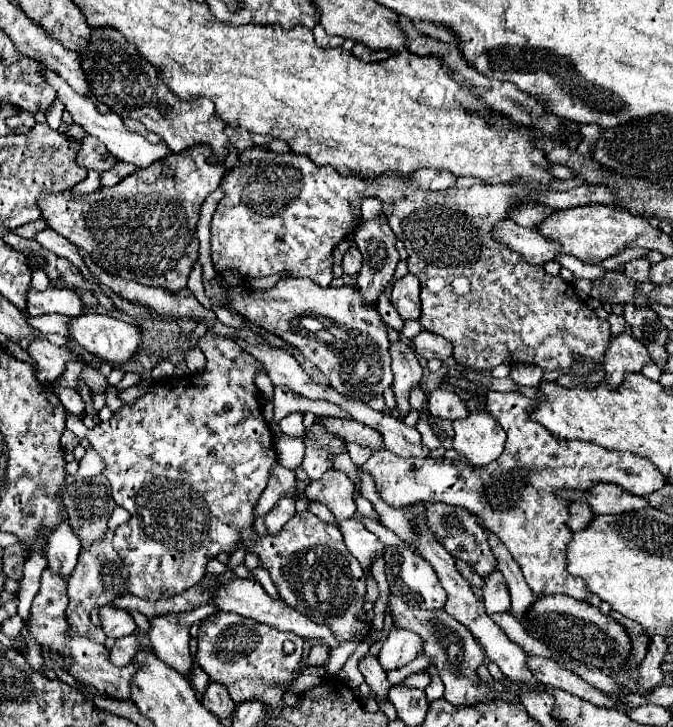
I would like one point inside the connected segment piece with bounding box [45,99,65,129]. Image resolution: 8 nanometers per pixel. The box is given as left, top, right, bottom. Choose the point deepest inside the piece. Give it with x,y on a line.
53,115

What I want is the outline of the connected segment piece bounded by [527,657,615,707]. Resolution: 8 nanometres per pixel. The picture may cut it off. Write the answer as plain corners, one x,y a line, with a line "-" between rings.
527,657
527,663
529,663
529,671
533,671
533,677
539,683
563,689
563,691
577,695
577,697
593,703
593,705
599,705
599,707
615,707
613,701
605,693
601,693
593,685
585,683
573,671
569,671
565,667
561,669
559,663
545,659
545,657

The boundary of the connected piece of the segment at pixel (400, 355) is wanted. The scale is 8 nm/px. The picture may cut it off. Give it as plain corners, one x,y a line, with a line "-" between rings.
393,343
391,345
391,369
395,375
393,383
393,393
397,401
397,411
405,417
411,407
409,407
409,393
421,385
423,379
423,369
415,357
415,351
407,343

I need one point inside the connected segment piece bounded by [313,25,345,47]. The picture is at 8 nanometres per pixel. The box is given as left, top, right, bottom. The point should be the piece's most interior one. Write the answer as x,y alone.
321,37

